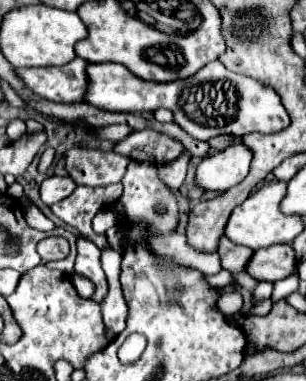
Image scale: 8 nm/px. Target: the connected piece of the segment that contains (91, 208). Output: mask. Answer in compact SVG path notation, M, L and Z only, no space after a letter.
M106 185L106 187L76 187L74 193L60 203L54 203L50 209L56 217L60 217L64 223L76 227L88 241L92 241L100 251L106 249L108 241L104 235L94 233L92 219L94 215L104 209L104 203L116 203L122 195L122 185Z

